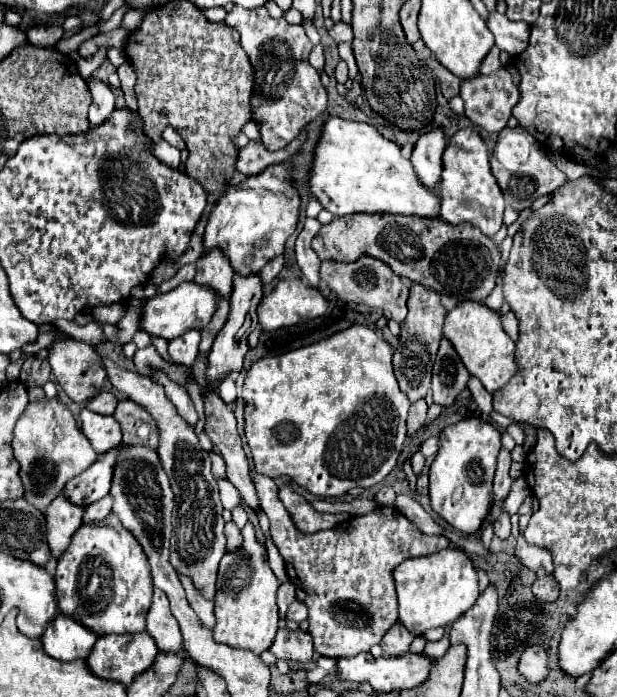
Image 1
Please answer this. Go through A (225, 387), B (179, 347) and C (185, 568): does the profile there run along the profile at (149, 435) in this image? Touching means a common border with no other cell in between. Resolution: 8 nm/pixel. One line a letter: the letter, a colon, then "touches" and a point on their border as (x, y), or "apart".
A: apart
B: apart
C: touches (149, 416)

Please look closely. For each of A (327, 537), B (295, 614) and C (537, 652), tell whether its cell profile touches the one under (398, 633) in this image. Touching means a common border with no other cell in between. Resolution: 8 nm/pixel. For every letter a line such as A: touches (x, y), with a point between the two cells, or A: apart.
A: touches (386, 631)
B: apart
C: apart

